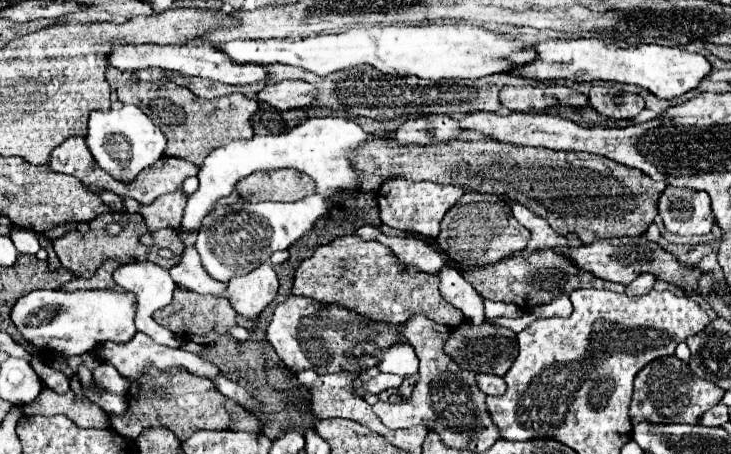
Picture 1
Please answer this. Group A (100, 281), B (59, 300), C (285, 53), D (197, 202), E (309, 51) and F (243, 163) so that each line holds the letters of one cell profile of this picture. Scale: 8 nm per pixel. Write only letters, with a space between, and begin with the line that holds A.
A
B
C E
D F

